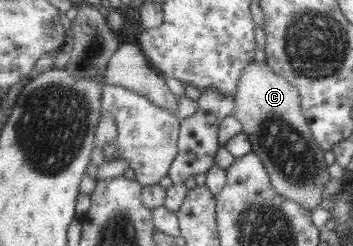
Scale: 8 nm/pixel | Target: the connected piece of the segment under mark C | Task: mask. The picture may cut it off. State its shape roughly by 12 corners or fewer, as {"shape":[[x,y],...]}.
{"shape":[[253,60],[235,116],[281,196],[329,181],[299,90]]}

